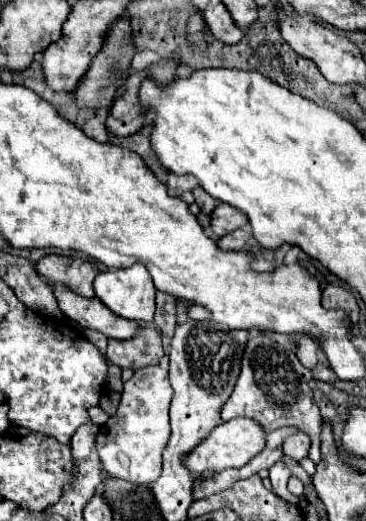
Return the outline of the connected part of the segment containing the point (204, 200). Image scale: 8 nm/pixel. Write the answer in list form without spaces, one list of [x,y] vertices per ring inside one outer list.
[[[196,187],[194,191],[194,197],[196,197],[196,203],[200,205],[200,209],[202,209],[202,213],[206,213],[206,215],[210,215],[212,211],[214,211],[214,207],[216,207],[216,199],[212,199],[202,187]]]

